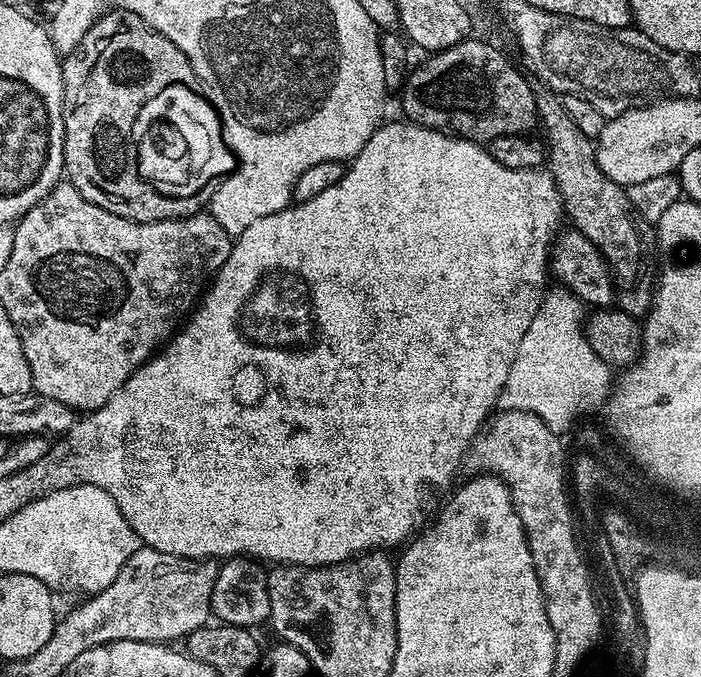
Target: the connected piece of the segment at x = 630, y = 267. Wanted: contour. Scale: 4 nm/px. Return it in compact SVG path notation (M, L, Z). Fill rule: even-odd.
M543 86L537 87L535 93L538 124L541 129L544 127L546 168L560 192L567 219L572 219L571 227L594 242L606 258L618 293L618 308L628 315L643 318L648 315L656 297L656 229L637 212L627 191L602 174L596 161L594 141L574 126L570 114L566 114L563 99L551 88Z

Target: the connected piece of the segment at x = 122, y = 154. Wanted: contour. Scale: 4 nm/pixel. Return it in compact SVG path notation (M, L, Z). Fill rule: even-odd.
M119 6L105 12L102 18L98 18L98 22L94 22L94 26L90 26L86 38L82 38L80 45L70 55L63 57L62 67L64 69L64 170L66 180L67 183L73 184L87 200L102 206L102 210L110 210L110 214L118 214L127 220L136 220L139 224L149 224L155 220L178 220L182 216L195 216L203 209L203 206L205 207L211 201L212 195L216 192L215 186L208 186L196 198L190 198L190 200L168 200L168 198L160 198L148 186L142 184L142 170L162 170L162 140L166 144L172 144L170 138L182 138L182 144L186 144L186 150L182 150L180 140L178 140L178 148L174 146L174 150L180 152L180 154L174 154L174 156L178 156L178 164L174 164L174 166L180 166L180 168L186 166L186 170L212 172L219 180L223 180L233 172L234 157L228 148L228 143L224 140L224 130L220 127L220 115L216 113L216 108L204 95L200 80L194 74L194 66L190 66L186 54L182 54L182 50L178 50L178 46L174 46L174 42L170 42L170 38L155 32L146 22L142 22L142 18L138 18L138 14ZM158 114L170 114L170 118L162 118L164 124L158 126ZM204 118L206 118L206 134L200 134L198 126L204 126Z

